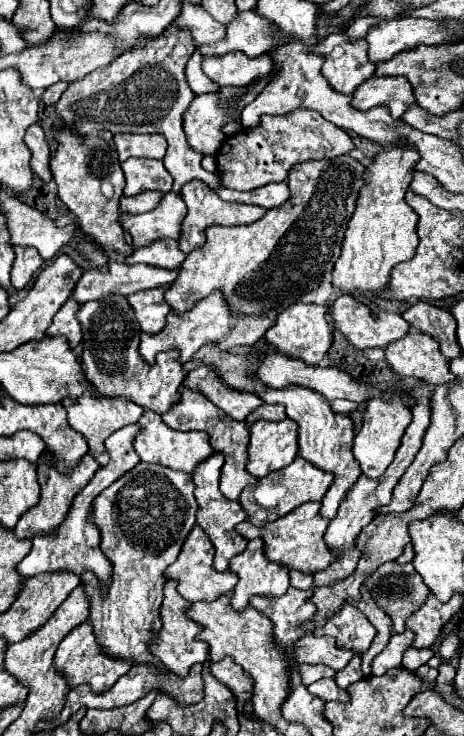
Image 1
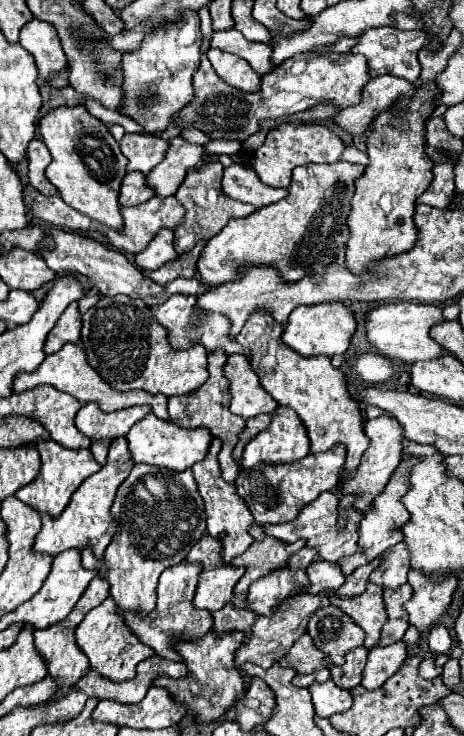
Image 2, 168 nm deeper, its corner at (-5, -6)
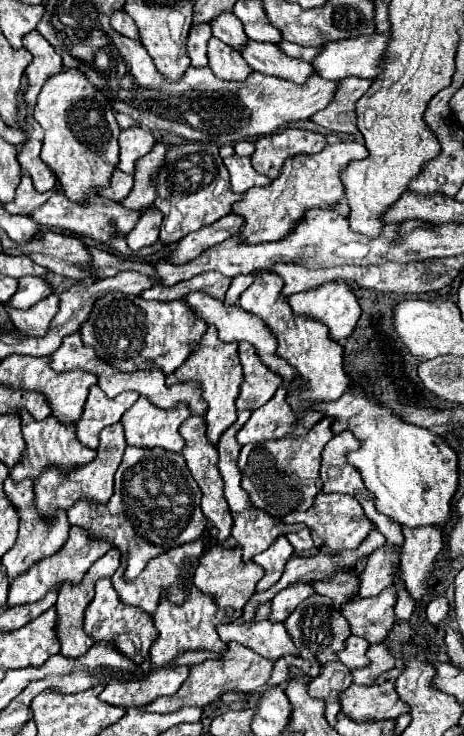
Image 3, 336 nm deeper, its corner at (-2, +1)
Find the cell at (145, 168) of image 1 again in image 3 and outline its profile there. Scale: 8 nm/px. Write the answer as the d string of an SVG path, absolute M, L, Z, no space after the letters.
M115 170L113 176L111 176L111 184L109 188L101 188L101 196L109 198L109 200L117 200L121 202L127 194L129 194L129 188L133 186L133 176L131 174L125 174L121 170Z

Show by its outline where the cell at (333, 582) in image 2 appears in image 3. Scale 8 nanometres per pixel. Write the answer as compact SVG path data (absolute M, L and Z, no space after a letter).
M293 584L289 588L283 588L273 600L271 600L271 614L269 620L273 622L283 622L295 608L297 604L301 604L305 598L309 598L313 592L313 588L309 588L309 584Z

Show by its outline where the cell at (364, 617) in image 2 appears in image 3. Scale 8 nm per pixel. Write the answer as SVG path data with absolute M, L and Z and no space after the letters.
M337 572L329 580L313 582L311 586L317 594L329 596L333 600L335 608L349 602L359 592L359 580L357 580L357 576L353 576L349 572Z

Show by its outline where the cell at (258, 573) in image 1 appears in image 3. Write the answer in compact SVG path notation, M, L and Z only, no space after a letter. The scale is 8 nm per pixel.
M243 410L239 412L237 420L223 432L221 436L221 442L217 442L217 452L219 452L219 460L217 460L217 468L221 472L221 478L223 478L223 484L225 484L225 498L229 502L229 508L231 508L231 516L233 516L233 528L231 528L231 536L223 542L225 548L235 548L235 546L241 546L243 548L243 560L251 560L255 554L263 552L269 548L269 544L277 538L277 536L283 536L283 534L289 534L289 532L299 532L301 528L305 528L305 524L281 524L279 518L273 518L257 508L253 508L253 504L249 504L249 494L241 488L241 472L237 468L237 458L239 458L239 442L237 442L237 432L241 430L241 426L249 420L251 412L249 410Z

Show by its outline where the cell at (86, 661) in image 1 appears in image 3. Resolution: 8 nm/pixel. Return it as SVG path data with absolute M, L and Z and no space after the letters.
M101 578L95 584L95 598L85 610L85 632L95 640L111 640L125 656L133 662L141 664L149 656L149 644L157 640L157 628L153 628L153 616L149 612L141 612L141 608L129 608L121 604L117 592L113 592L111 578Z

